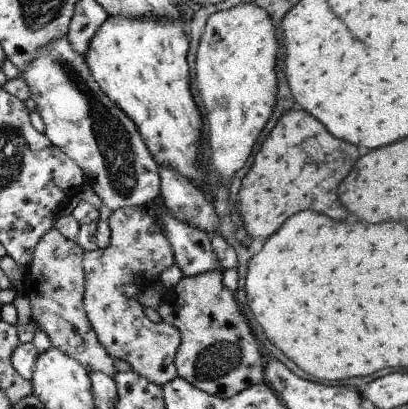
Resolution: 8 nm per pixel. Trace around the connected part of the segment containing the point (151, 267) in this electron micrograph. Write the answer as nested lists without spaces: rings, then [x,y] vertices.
[[[123,206],[112,211],[107,224],[111,230],[109,246],[83,253],[83,308],[111,358],[125,360],[137,374],[162,386],[178,376],[176,359],[182,335],[171,324],[151,322],[137,300],[137,292],[143,286],[156,285],[161,274],[175,264],[171,242],[148,208]]]

